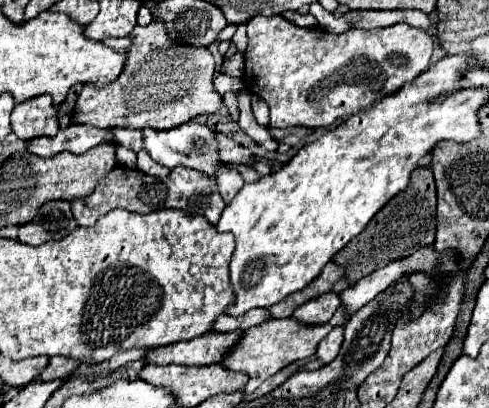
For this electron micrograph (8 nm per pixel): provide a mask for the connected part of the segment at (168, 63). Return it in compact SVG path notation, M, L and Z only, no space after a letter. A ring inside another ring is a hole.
M160 19L150 25L136 25L130 33L132 45L126 49L124 71L108 83L108 87L92 87L84 83L76 101L76 121L94 127L126 127L126 129L172 129L198 115L218 113L222 97L212 85L214 57L206 47L180 45L168 37Z

